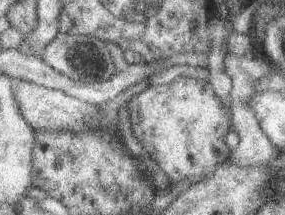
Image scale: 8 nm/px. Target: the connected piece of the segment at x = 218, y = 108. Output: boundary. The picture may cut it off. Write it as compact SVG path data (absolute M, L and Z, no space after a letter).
M187 76L177 77L166 85L151 85L128 104L130 122L136 138L173 183L187 178L192 179L194 183L207 180L217 172L219 166L230 160L232 152L225 136L233 126L234 112L231 112L231 109L231 106L225 106L221 97L215 93L213 84L207 79Z

